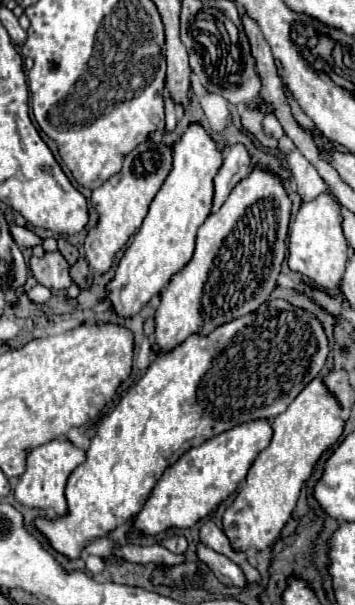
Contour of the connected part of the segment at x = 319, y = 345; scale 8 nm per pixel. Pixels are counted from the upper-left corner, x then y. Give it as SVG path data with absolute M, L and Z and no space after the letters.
M283 299L269 301L261 305L261 309L217 327L213 333L209 333L209 337L189 337L171 353L157 357L149 365L147 373L137 381L137 385L131 387L119 405L103 419L87 449L87 461L81 463L67 479L67 515L39 515L35 517L33 527L57 553L65 555L67 559L79 559L93 539L105 537L141 511L159 477L185 451L203 445L207 439L241 423L255 419L275 419L279 413L283 413L297 393L301 393L301 389L317 377L327 359L327 353L329 347L321 323L313 315L293 307Z

